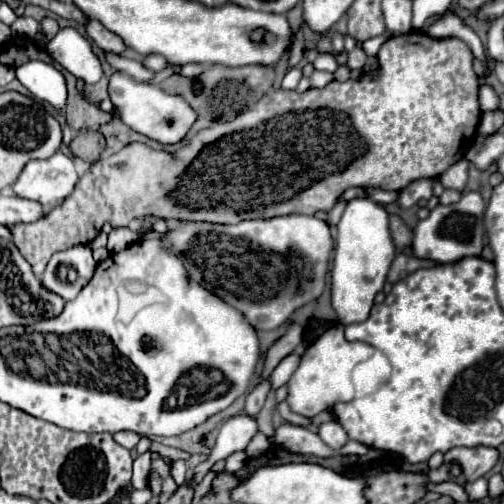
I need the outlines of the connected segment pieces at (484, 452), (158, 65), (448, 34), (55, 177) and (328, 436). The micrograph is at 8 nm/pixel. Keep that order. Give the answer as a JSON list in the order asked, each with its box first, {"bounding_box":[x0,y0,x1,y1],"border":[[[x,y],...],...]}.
[{"bounding_box":[444,446,500,482],"border":[[[490,446],[476,448],[452,448],[444,454],[444,462],[458,462],[468,478],[468,482],[478,480],[486,472],[490,472],[500,458],[500,452]]]},{"bounding_box":[142,54,168,72],"border":[[[150,54],[150,56],[146,56],[142,64],[144,64],[148,70],[152,70],[152,72],[160,72],[160,70],[164,70],[164,68],[168,66],[166,58],[160,56],[160,54]]]},{"bounding_box":[426,12,490,74],"border":[[[454,12],[442,14],[438,20],[434,20],[434,22],[428,26],[426,34],[432,36],[432,38],[452,38],[452,36],[456,36],[456,38],[464,40],[464,42],[470,46],[474,58],[478,58],[478,60],[482,62],[486,74],[490,74],[488,58],[486,58],[486,54],[484,54],[484,46],[482,46],[478,34],[476,34],[472,28],[466,28],[464,20],[462,20],[458,14],[454,14]]]},{"bounding_box":[14,152,78,206],"border":[[[56,152],[52,158],[46,158],[46,160],[30,160],[24,166],[18,180],[14,182],[14,194],[20,198],[26,198],[26,200],[40,202],[42,206],[54,206],[72,194],[76,180],[78,180],[78,174],[76,174],[72,160],[68,156],[64,156],[62,152]]]},{"bounding_box":[318,422,348,450],"border":[[[328,422],[328,424],[322,424],[320,430],[318,430],[318,436],[324,440],[324,444],[328,444],[332,450],[340,450],[346,442],[348,442],[348,436],[346,436],[346,430],[336,422]]]}]

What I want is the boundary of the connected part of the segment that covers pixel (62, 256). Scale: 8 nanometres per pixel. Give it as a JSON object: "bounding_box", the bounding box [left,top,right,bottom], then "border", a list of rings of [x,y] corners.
{"bounding_box":[40,246,96,300],"border":[[[74,246],[56,252],[40,280],[48,292],[54,292],[64,300],[74,300],[78,292],[90,282],[94,268],[96,262],[92,258],[90,246]]]}

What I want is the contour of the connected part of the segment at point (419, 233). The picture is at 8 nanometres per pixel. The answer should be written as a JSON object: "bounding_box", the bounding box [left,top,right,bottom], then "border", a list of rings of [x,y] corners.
{"bounding_box":[412,192,486,264],"border":[[[464,192],[460,202],[442,206],[438,204],[426,220],[420,220],[414,228],[412,252],[416,258],[434,260],[440,264],[458,262],[464,256],[480,256],[484,246],[484,210],[486,204],[480,192]]]}

